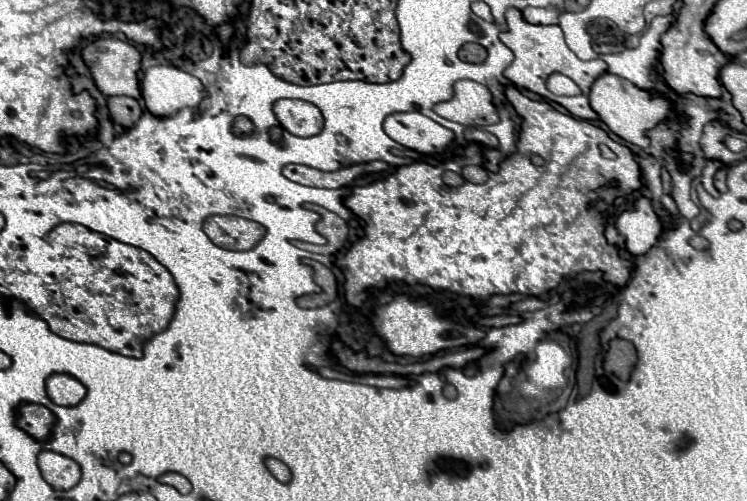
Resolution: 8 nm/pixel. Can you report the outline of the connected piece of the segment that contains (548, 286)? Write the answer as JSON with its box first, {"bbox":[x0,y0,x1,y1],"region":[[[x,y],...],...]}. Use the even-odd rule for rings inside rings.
{"bbox":[335,86,641,306],"region":[[[507,86],[505,96],[521,116],[521,134],[516,152],[500,164],[499,171],[488,172],[485,186],[471,186],[471,182],[465,182],[453,188],[443,182],[443,174],[447,171],[461,174],[463,166],[483,164],[481,145],[471,142],[463,154],[437,166],[413,161],[381,180],[352,189],[345,205],[365,220],[365,238],[353,244],[345,256],[335,260],[345,276],[343,290],[349,304],[361,306],[367,298],[367,286],[383,288],[383,280],[407,284],[419,282],[435,290],[449,290],[477,300],[485,300],[493,294],[541,296],[543,292],[557,288],[565,276],[585,271],[599,270],[605,274],[605,280],[615,286],[627,284],[635,264],[631,258],[621,258],[621,250],[605,240],[605,224],[607,210],[615,210],[615,200],[641,188],[639,164],[635,162],[633,152],[625,144],[611,140],[605,130],[589,120],[563,114],[549,102],[531,100],[515,86]],[[533,154],[539,154],[545,162],[535,166],[531,162]]]}

